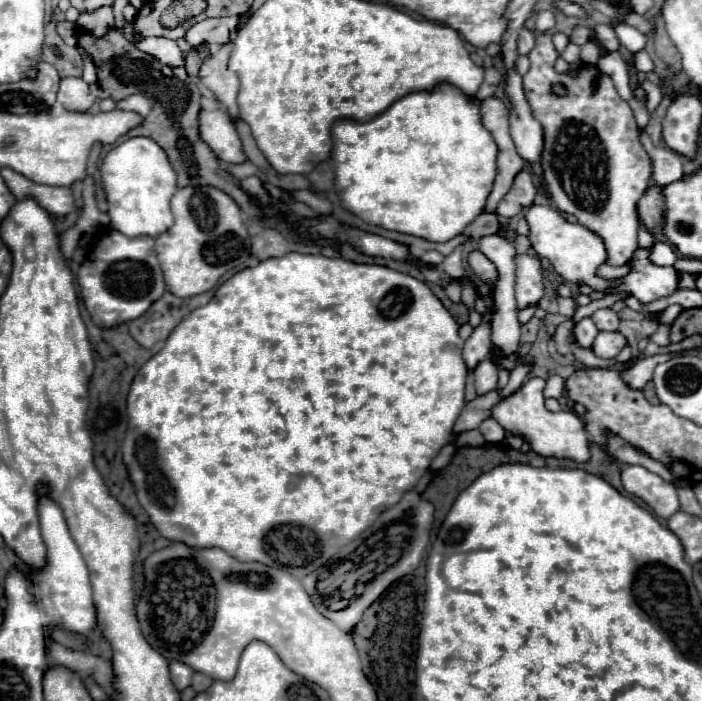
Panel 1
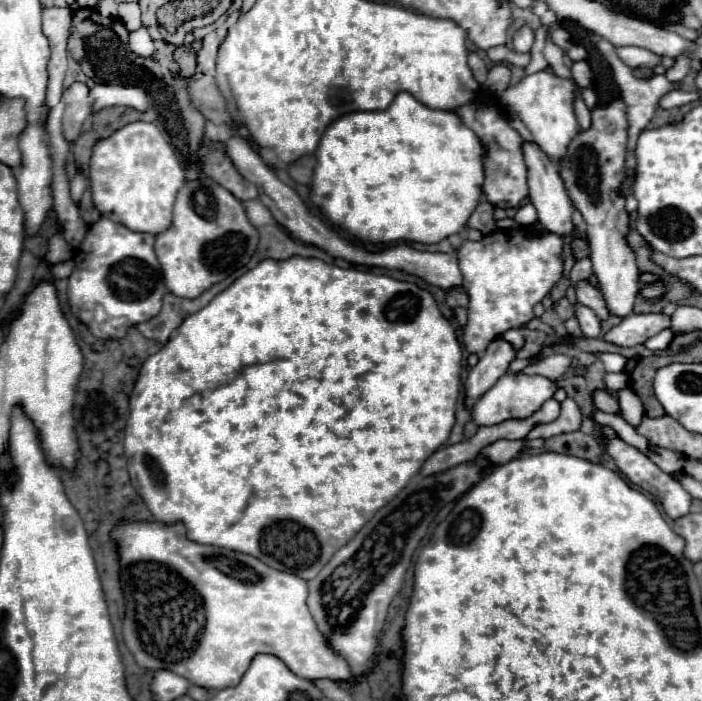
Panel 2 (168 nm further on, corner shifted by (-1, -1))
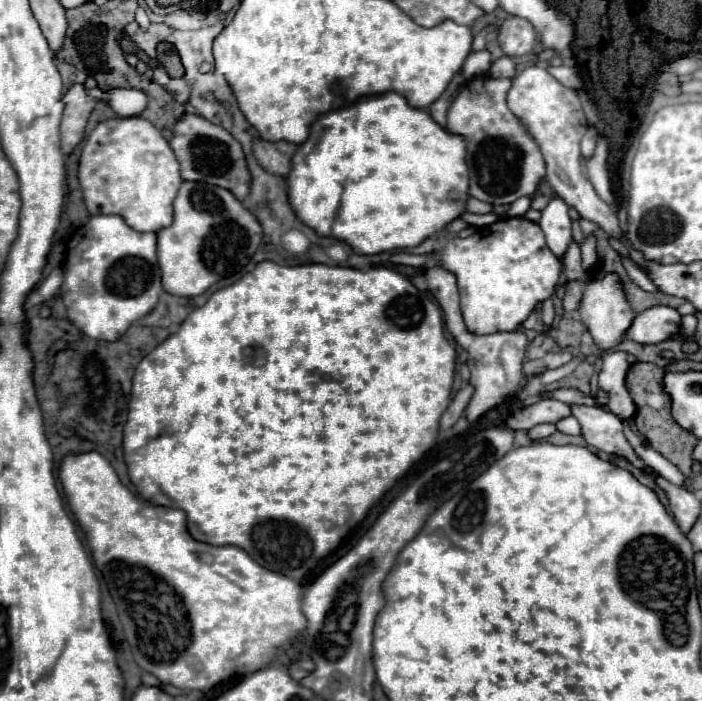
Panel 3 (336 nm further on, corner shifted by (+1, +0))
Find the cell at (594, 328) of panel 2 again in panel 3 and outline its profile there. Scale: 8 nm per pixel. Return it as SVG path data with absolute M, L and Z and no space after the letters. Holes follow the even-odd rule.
M572 280L572 282L566 282L566 296L564 296L564 310L566 312L574 312L578 308L582 300L582 282L578 280Z

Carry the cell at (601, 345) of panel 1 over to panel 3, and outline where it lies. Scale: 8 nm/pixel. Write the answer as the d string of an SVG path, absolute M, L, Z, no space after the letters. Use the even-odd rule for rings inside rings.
M652 306L634 318L628 338L640 344L660 344L680 332L682 314L668 306Z

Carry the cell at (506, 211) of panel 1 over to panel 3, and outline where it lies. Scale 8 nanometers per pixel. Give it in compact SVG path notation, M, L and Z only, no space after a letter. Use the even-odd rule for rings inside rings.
M480 76L468 80L448 108L446 130L466 140L466 164L470 174L468 192L492 206L508 206L522 196L534 196L536 188L546 182L546 166L536 140L508 110L506 94L510 86L510 78Z

